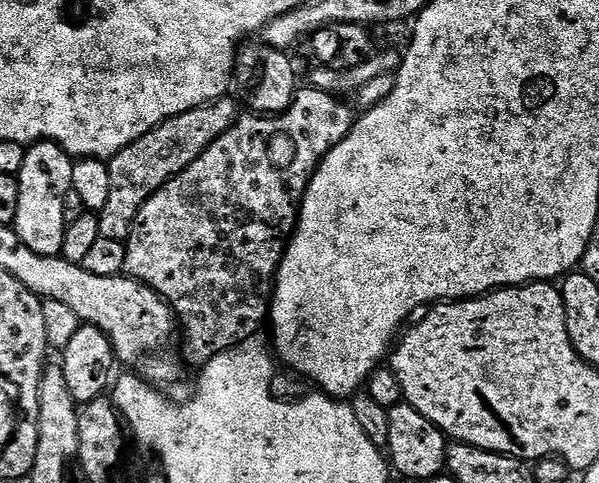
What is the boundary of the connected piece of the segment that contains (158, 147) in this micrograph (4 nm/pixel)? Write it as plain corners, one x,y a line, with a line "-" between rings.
222,98
195,110
187,110
143,134
143,138
131,142
131,146
119,150
119,154
111,157
108,161
111,191
107,206
103,206
99,214
102,236
128,240
129,231
143,202
147,202
147,198
151,198
151,194
158,192
171,178
187,170
187,166
191,166
191,162
195,162
195,158
199,158
199,154
203,154
203,150
207,150
215,138
227,134
239,115
236,102
229,99

